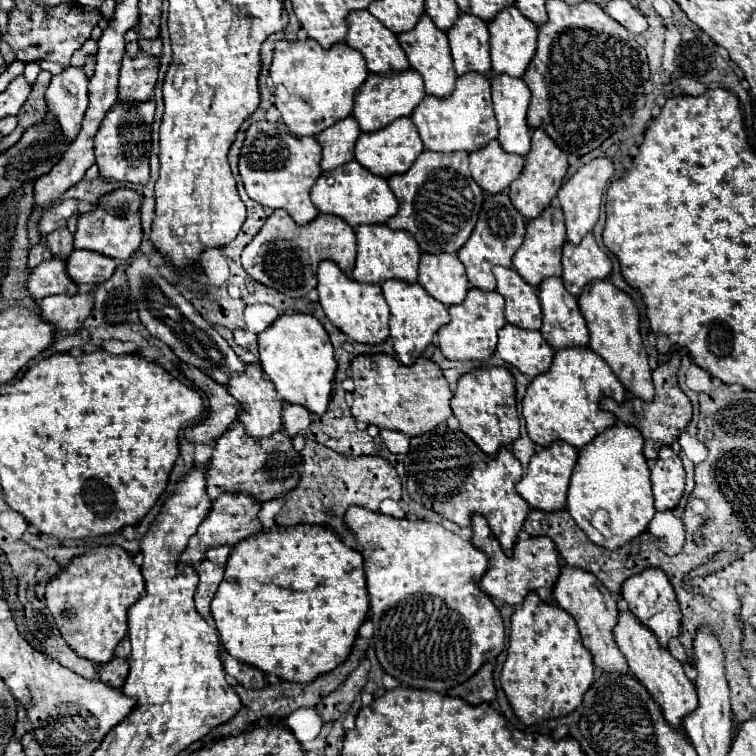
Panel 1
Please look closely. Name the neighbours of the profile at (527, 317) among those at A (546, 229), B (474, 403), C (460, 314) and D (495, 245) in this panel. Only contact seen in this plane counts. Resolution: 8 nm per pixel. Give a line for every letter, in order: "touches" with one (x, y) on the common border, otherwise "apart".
A: touches (523, 277)
B: apart
C: touches (504, 304)
D: touches (493, 272)

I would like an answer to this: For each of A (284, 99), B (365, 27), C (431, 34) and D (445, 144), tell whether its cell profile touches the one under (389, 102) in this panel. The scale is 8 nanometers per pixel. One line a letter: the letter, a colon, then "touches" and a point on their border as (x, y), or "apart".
A: touches (357, 92)
B: touches (390, 71)
C: touches (421, 77)
D: touches (417, 104)

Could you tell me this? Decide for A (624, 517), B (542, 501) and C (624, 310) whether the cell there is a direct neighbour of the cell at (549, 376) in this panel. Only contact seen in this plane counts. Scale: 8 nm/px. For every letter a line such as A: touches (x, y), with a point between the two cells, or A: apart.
A: touches (597, 434)
B: touches (563, 441)
C: touches (609, 367)

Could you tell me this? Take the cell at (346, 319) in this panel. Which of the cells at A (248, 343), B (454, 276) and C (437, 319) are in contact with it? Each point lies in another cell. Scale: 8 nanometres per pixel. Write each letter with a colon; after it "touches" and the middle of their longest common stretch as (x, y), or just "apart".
A: apart
B: apart
C: touches (388, 309)

